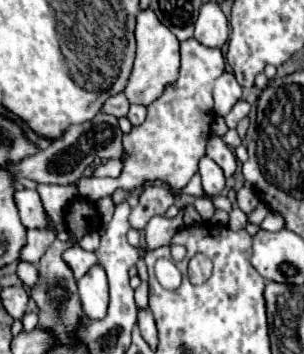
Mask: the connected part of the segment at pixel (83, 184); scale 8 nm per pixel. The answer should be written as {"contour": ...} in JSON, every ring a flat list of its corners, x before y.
{"contour":[[188,39,180,43,180,55,182,55,182,67,180,67,180,77,176,83,172,83,170,87,166,87,164,95,160,99,156,99,150,107,148,107,148,117,140,127,132,127,132,131,128,135,124,135,124,171,118,179,110,179,110,177,82,177,78,181,78,189,80,195,90,201,96,203,102,197,112,195,118,187,122,187,126,193,139,198,144,191,144,181,146,179,162,179,166,183,172,185,174,191,180,191,194,173,198,173,198,163,200,159,206,155,206,143,210,137,210,123,214,119,214,101,212,101,212,83,216,81,216,77,220,77,224,73,224,57,218,49,210,49,210,47,202,47,196,39]]}

